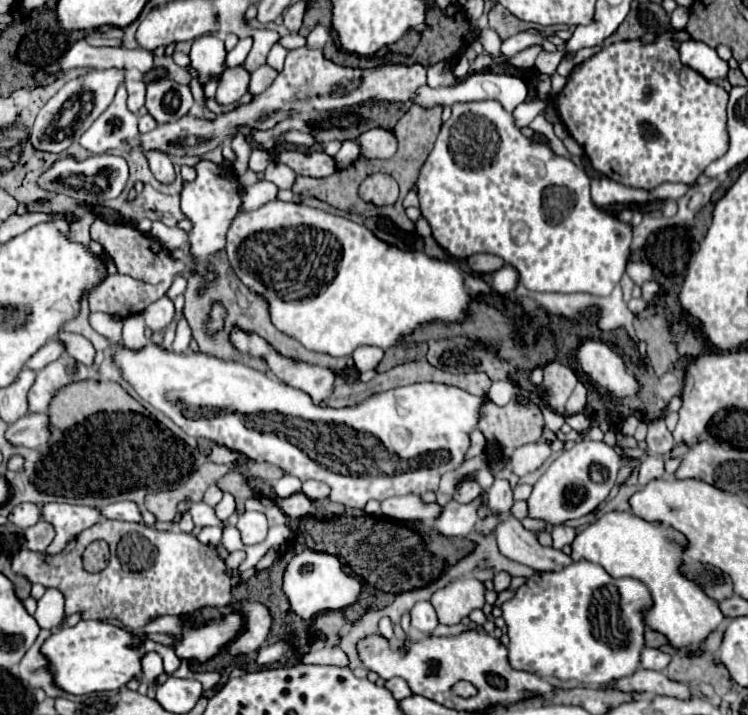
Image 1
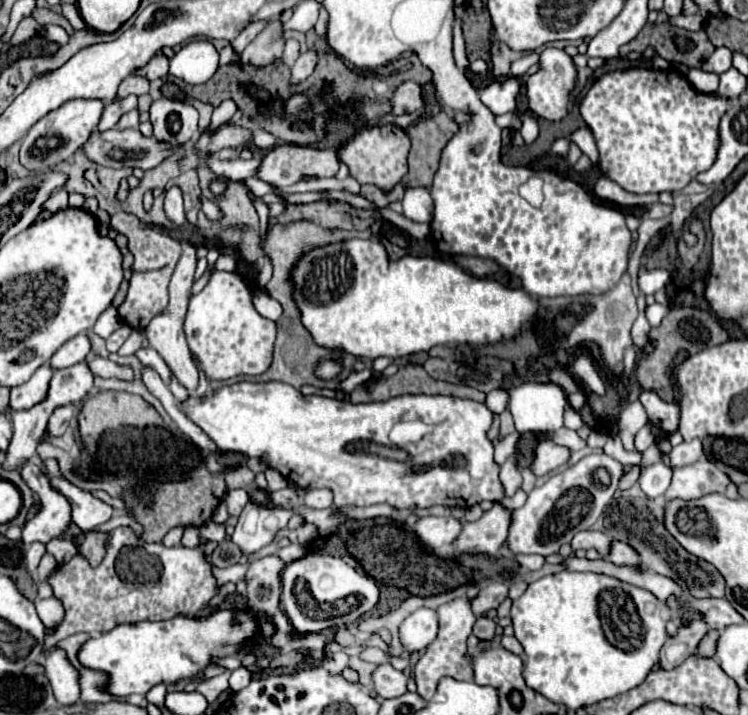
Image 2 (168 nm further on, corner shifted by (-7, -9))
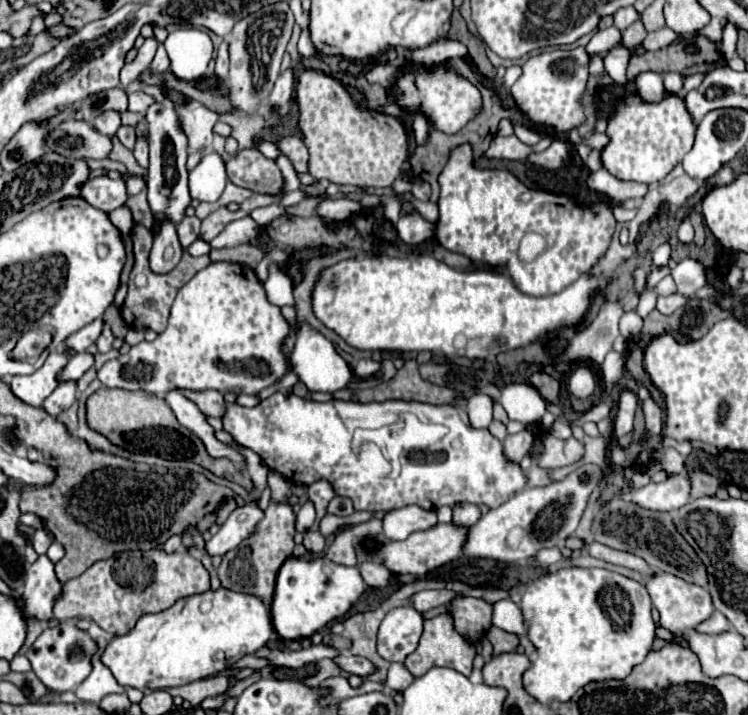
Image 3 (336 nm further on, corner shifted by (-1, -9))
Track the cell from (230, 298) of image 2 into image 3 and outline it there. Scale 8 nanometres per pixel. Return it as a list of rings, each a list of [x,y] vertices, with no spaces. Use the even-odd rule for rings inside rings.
[[[210,263],[198,271],[176,295],[168,325],[154,341],[142,341],[130,349],[130,353],[120,355],[104,363],[98,371],[98,379],[106,387],[118,387],[128,391],[146,391],[156,397],[164,397],[174,389],[206,391],[216,389],[220,393],[236,395],[258,395],[262,389],[274,385],[288,373],[290,359],[286,357],[284,341],[290,335],[290,325],[280,313],[280,307],[266,299],[264,287],[254,273],[254,269],[238,263]]]

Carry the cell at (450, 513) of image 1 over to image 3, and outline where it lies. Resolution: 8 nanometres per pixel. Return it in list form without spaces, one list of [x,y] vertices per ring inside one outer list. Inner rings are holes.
[[[406,505],[400,509],[392,509],[382,519],[384,535],[392,541],[402,541],[404,537],[408,537],[408,533],[414,533],[414,531],[432,529],[436,523],[438,523],[436,513],[420,509],[418,505]]]

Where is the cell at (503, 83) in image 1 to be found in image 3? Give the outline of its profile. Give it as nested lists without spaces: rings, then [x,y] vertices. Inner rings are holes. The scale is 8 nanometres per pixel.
[[[516,125],[514,127],[514,131],[516,131],[516,137],[524,143],[524,145],[536,145],[538,141],[540,141],[540,135],[536,133],[536,131],[532,131],[532,129],[528,129],[528,127],[520,127],[520,125]]]

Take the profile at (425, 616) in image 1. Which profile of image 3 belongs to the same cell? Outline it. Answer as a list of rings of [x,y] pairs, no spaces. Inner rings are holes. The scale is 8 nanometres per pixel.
[[[412,605],[392,609],[382,619],[378,629],[378,639],[376,639],[378,655],[390,663],[392,661],[402,663],[418,647],[422,625],[424,619]]]

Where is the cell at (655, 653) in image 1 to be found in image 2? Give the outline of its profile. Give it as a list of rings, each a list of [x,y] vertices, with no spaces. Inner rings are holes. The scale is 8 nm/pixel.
[[[694,621],[688,627],[678,627],[678,635],[668,639],[660,651],[660,669],[674,669],[690,655],[694,655],[698,641],[706,635],[708,625]]]

